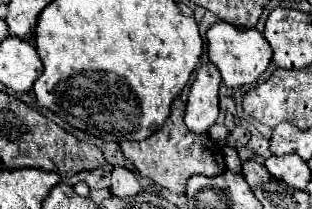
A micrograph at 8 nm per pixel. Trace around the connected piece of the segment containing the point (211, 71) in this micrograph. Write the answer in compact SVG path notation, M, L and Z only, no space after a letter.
M204 62L188 92L186 116L184 122L192 132L206 132L218 118L218 88L220 88L220 72L214 64Z

